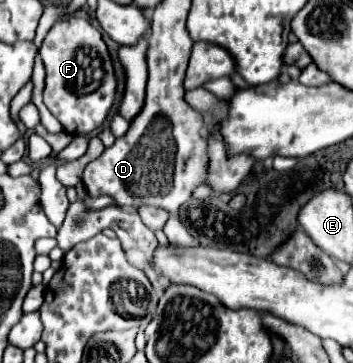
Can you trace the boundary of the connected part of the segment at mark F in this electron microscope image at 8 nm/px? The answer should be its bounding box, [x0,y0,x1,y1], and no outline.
[39,18,117,134]

